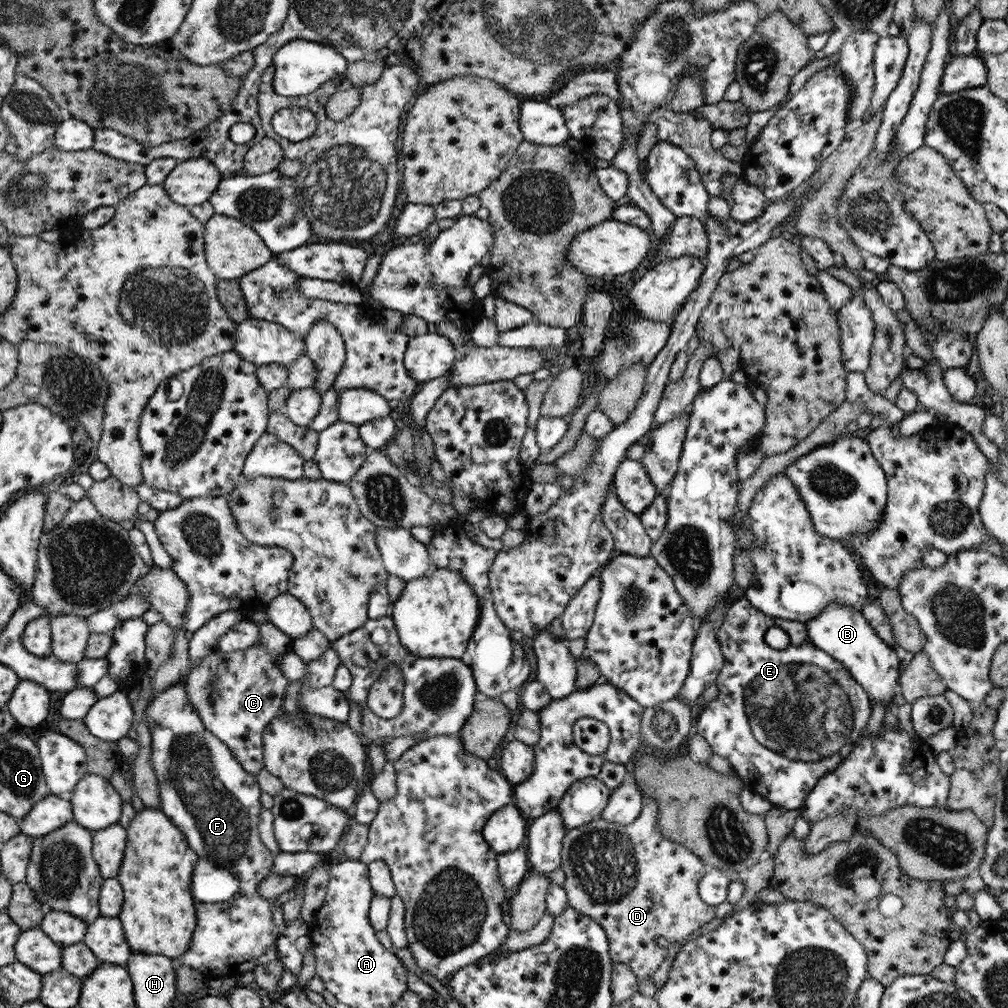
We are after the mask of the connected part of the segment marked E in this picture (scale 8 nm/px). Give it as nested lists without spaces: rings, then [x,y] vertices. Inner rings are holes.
[[[745,596],[732,602],[723,620],[717,632],[718,642],[720,642],[724,658],[724,665],[722,665],[720,674],[715,680],[718,687],[718,697],[709,704],[706,704],[702,713],[698,716],[698,723],[696,724],[697,733],[712,747],[714,753],[728,760],[731,768],[736,772],[736,776],[743,782],[743,788],[750,790],[754,794],[764,796],[774,807],[786,808],[786,810],[798,810],[804,804],[804,800],[810,794],[810,790],[814,788],[814,784],[818,784],[818,780],[824,774],[830,774],[838,764],[846,760],[846,757],[851,752],[850,746],[861,738],[862,731],[868,725],[873,709],[872,702],[869,700],[866,690],[858,684],[858,681],[854,680],[854,677],[851,676],[846,667],[814,645],[808,636],[805,623],[768,616],[760,612],[760,610],[755,609]],[[770,627],[782,628],[790,636],[788,647],[774,650],[774,648],[766,644],[766,639],[764,638]]]

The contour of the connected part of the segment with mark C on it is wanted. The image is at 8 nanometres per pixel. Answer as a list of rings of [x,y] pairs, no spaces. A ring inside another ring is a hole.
[[[260,621],[258,625],[261,628],[262,638],[258,641],[258,645],[254,645],[254,648],[229,653],[214,650],[210,656],[202,657],[202,661],[187,674],[189,684],[186,684],[189,702],[198,710],[205,726],[226,743],[226,746],[237,757],[238,762],[241,762],[241,765],[253,775],[258,774],[265,767],[264,733],[270,722],[282,718],[282,709],[290,680],[286,678],[281,669],[278,658],[292,650],[294,640],[285,631],[278,630],[278,627],[271,622]]]

